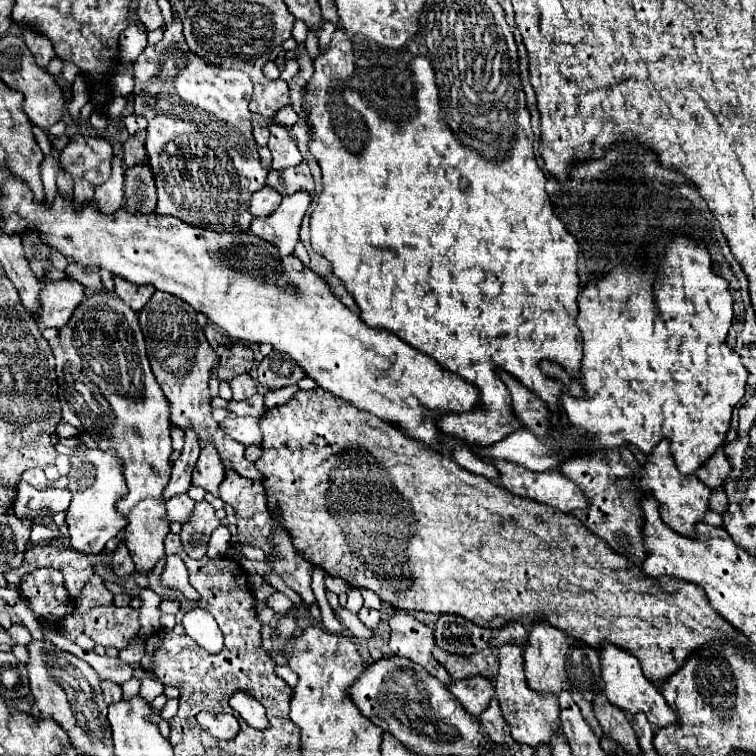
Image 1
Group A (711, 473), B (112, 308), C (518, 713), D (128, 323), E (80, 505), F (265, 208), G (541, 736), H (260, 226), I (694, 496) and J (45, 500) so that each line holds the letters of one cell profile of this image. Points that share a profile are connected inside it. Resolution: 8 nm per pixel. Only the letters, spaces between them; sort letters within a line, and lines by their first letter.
A
B D
C G
E
F
H
I
J

